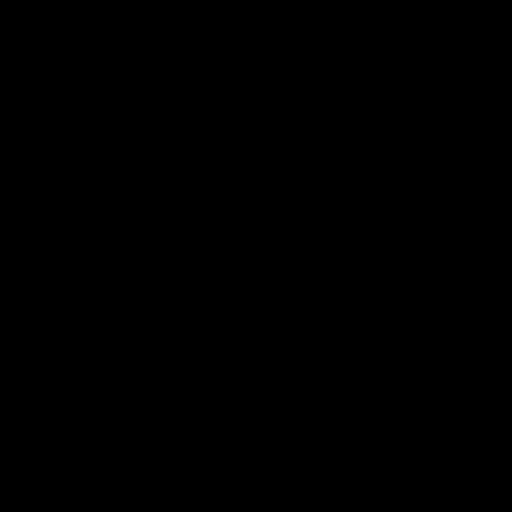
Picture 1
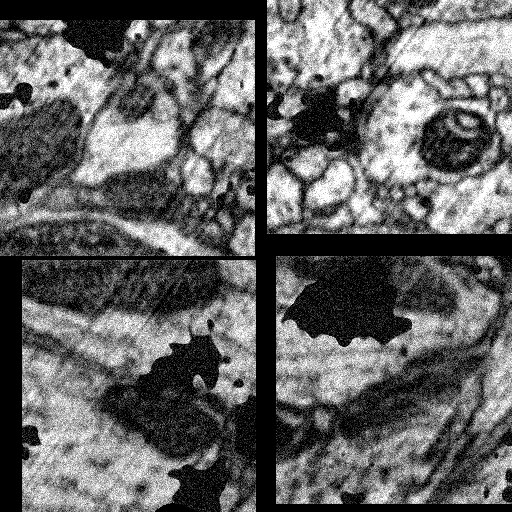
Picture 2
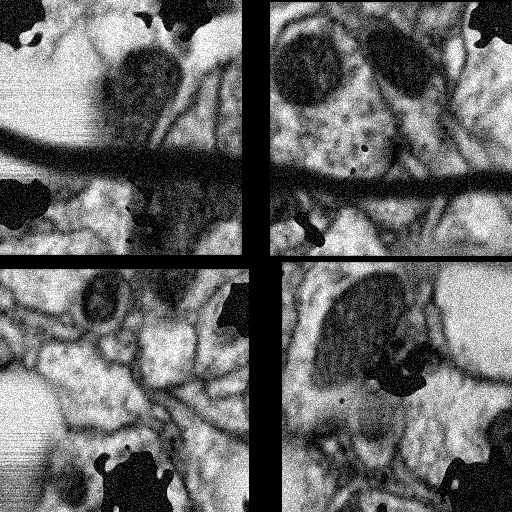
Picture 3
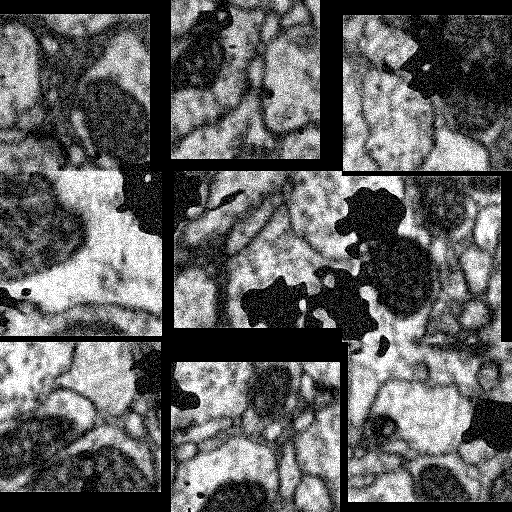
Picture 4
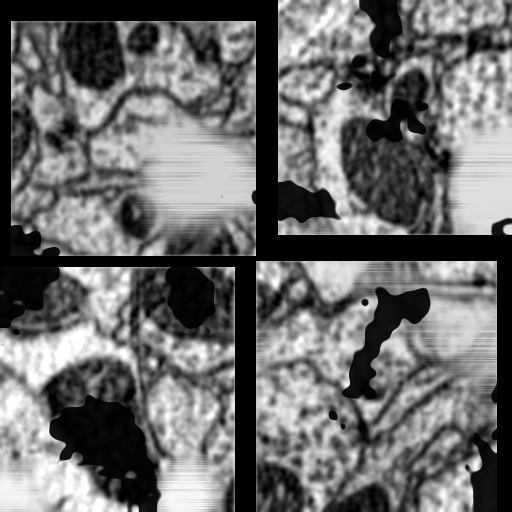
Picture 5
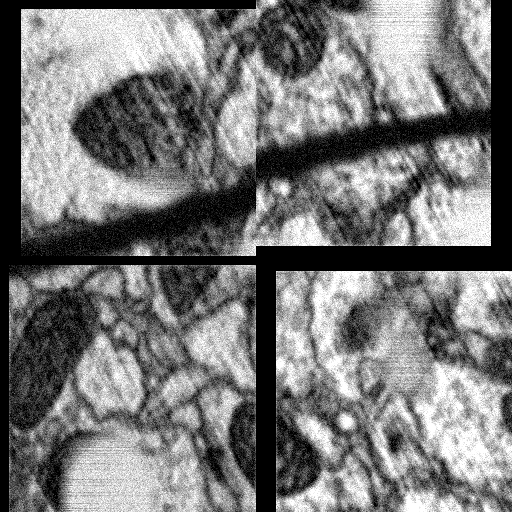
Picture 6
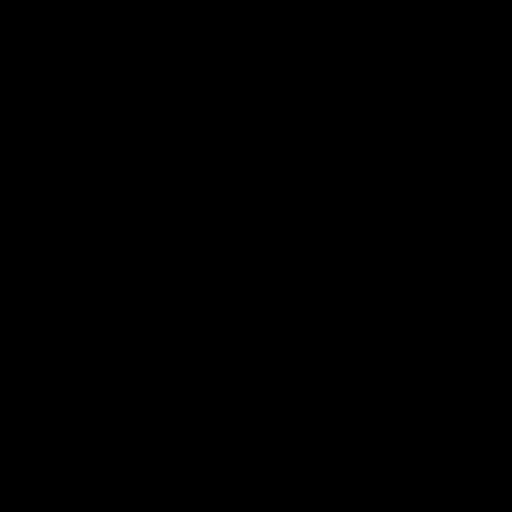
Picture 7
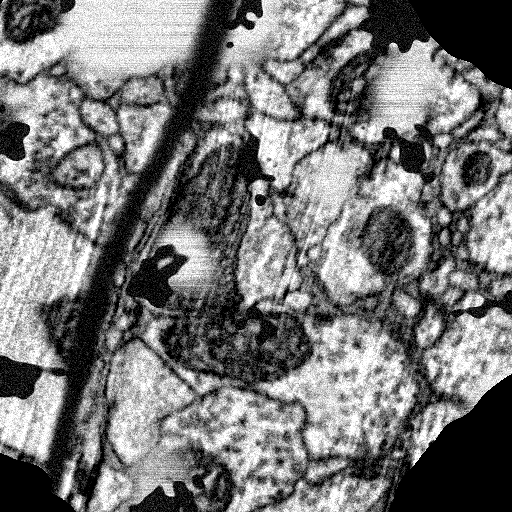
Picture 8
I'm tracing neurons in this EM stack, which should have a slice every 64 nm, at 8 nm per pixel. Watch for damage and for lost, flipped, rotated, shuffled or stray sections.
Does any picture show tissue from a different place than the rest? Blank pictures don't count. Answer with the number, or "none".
2

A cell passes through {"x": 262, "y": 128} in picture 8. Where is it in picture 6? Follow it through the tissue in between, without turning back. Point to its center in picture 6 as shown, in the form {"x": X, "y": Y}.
{"x": 221, "y": 347}

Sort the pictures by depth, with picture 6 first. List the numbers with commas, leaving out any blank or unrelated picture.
6, 8, 4, 5, 3

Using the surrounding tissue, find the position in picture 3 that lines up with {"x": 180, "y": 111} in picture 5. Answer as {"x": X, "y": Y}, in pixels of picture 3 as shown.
{"x": 123, "y": 418}

